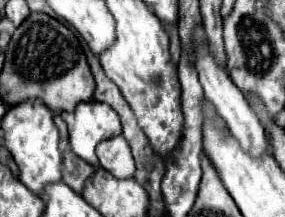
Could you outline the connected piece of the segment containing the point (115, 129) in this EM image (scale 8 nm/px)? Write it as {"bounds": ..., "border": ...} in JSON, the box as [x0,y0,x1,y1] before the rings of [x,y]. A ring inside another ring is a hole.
{"bounds":[60,101,122,167],"border":[[[86,101],[76,105],[70,113],[60,113],[60,117],[68,125],[70,133],[70,149],[82,157],[86,163],[92,163],[92,167],[98,167],[98,157],[94,153],[94,147],[110,137],[116,137],[122,133],[120,119],[116,111],[100,101]]]}

